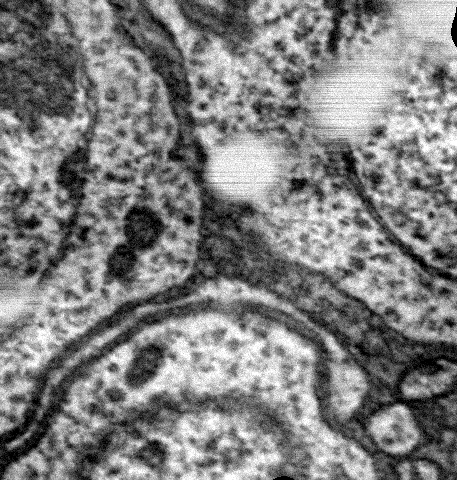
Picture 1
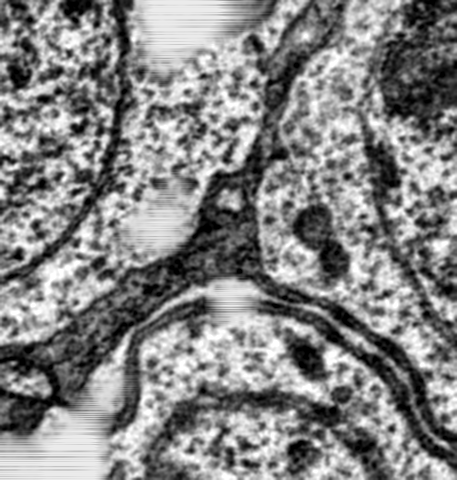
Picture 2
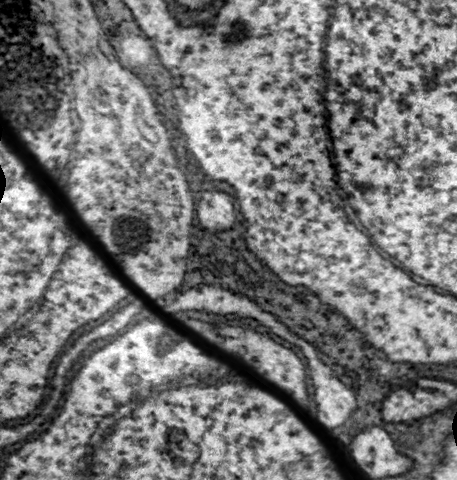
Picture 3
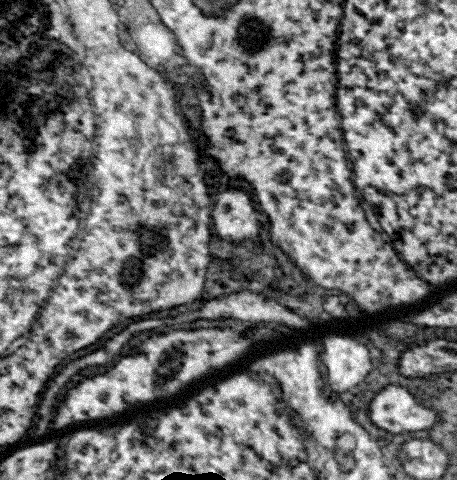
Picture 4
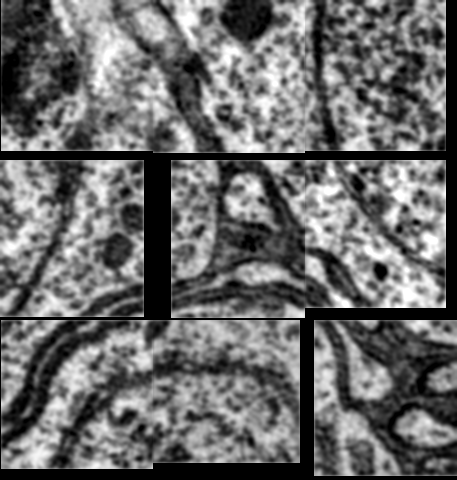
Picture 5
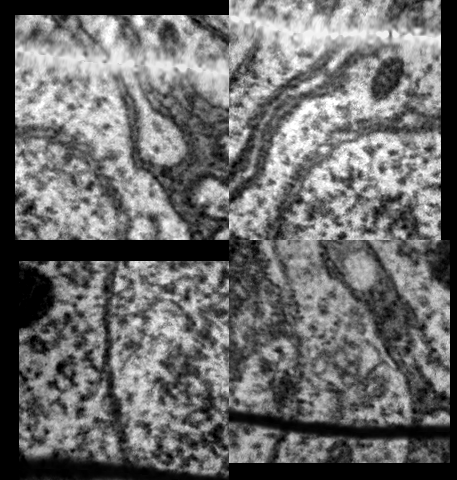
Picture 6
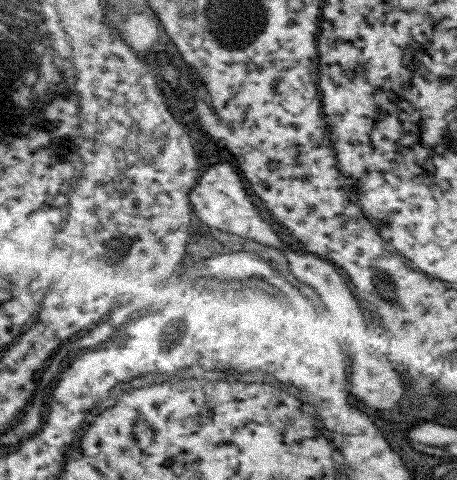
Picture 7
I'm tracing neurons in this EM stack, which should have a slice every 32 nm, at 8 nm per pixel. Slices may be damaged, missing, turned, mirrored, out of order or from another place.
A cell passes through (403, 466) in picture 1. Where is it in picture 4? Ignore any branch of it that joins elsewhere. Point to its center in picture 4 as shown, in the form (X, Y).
(423, 461)

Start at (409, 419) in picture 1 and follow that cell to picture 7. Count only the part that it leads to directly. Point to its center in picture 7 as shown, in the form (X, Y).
(431, 439)

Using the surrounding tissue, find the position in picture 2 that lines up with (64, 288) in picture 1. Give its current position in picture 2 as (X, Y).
(392, 288)

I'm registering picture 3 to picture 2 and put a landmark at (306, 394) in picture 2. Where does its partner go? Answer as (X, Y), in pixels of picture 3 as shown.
(167, 379)

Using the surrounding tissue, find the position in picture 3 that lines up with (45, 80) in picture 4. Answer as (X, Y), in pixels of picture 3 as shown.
(27, 90)

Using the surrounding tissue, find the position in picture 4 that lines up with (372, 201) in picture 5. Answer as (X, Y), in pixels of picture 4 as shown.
(392, 231)

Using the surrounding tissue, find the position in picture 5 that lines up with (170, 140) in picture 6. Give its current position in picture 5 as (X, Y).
(381, 377)

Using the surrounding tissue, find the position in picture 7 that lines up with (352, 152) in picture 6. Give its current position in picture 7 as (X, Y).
(137, 408)

